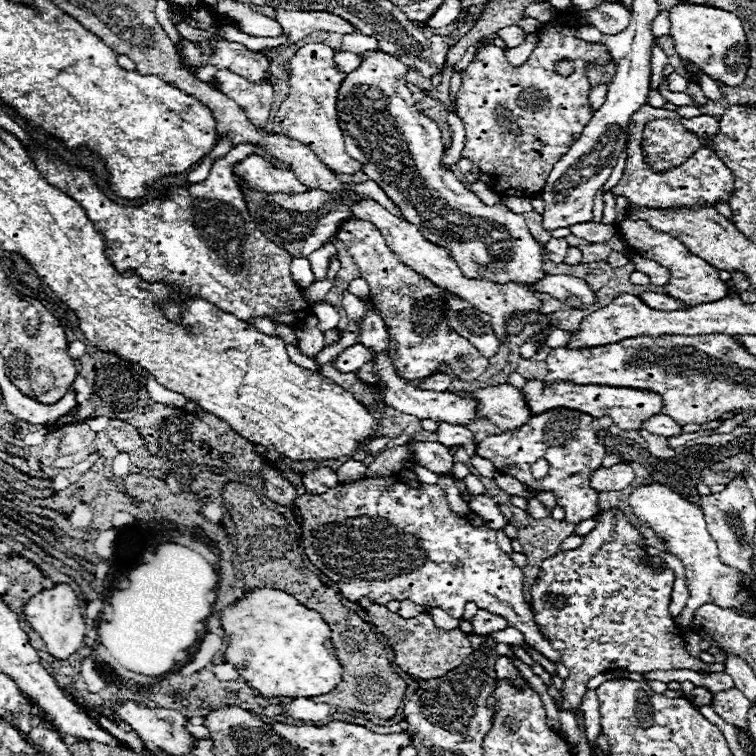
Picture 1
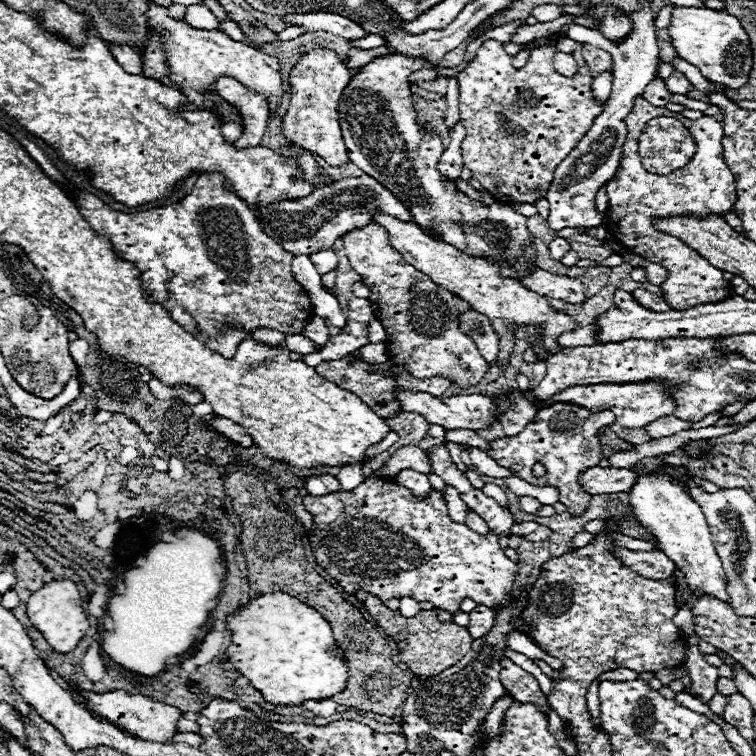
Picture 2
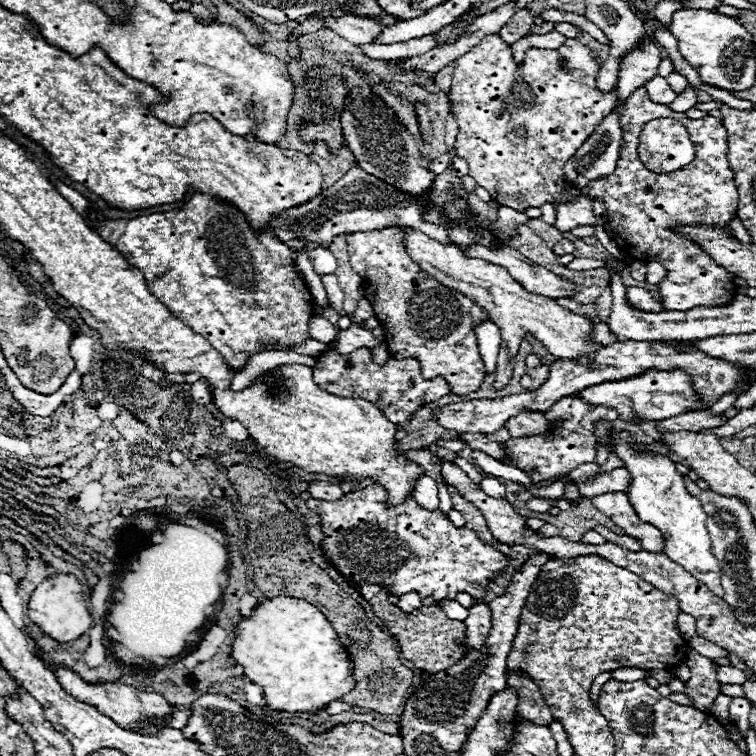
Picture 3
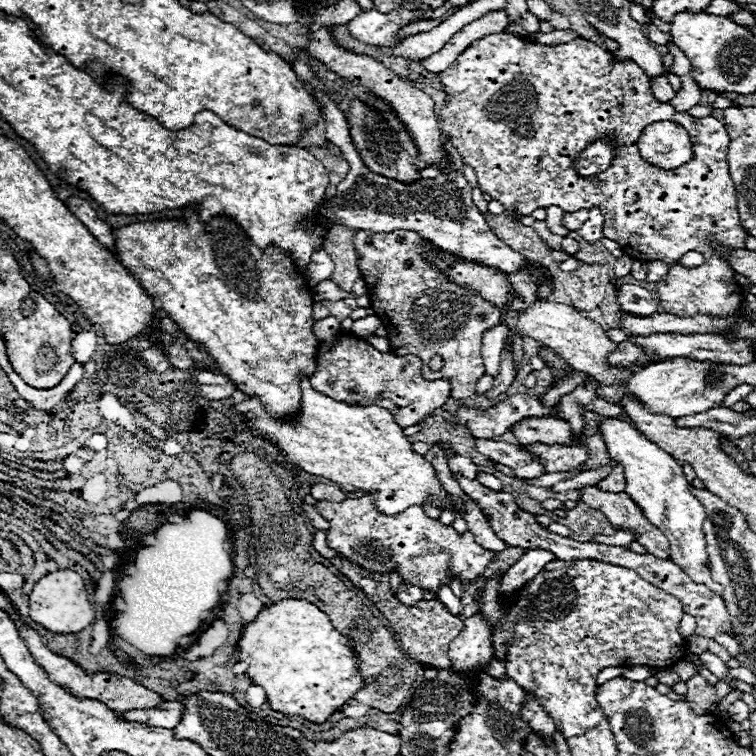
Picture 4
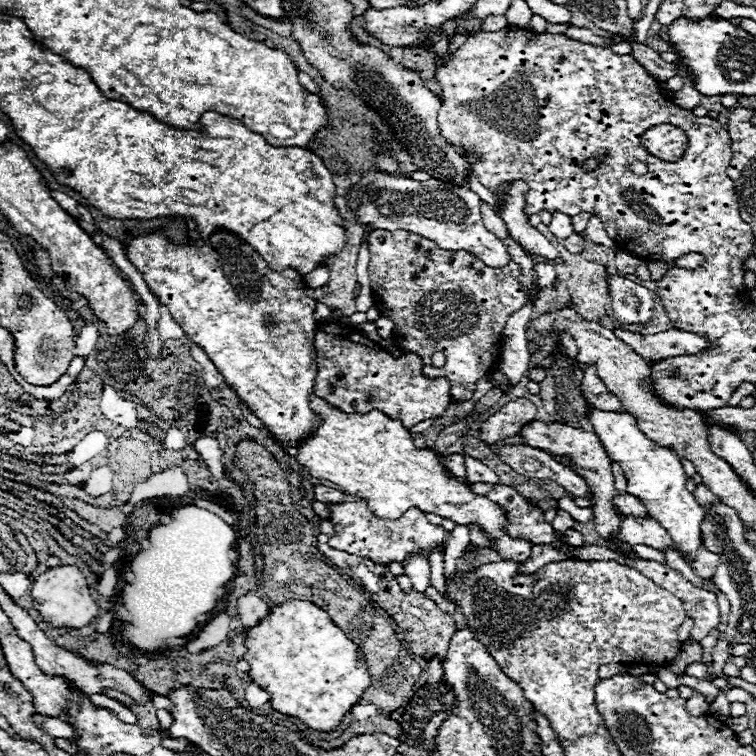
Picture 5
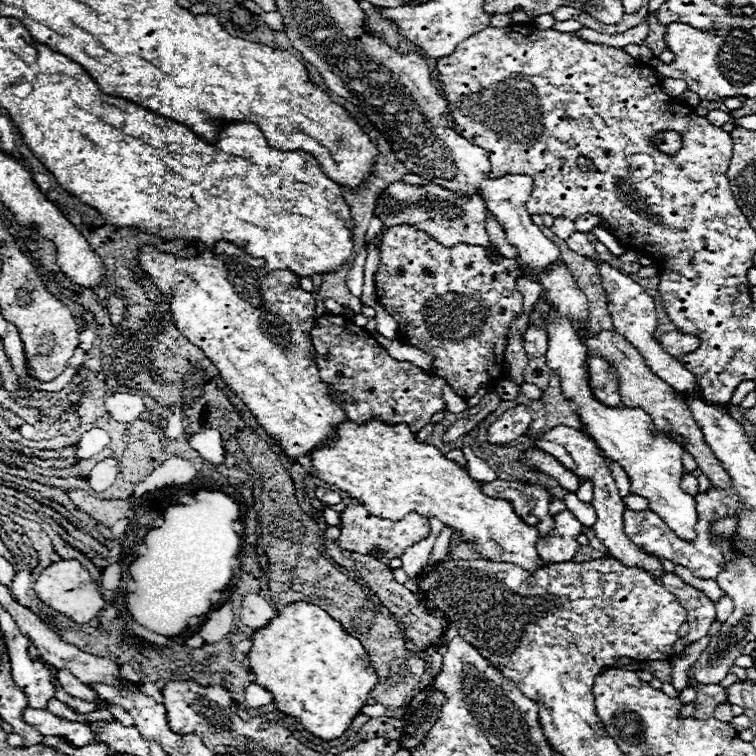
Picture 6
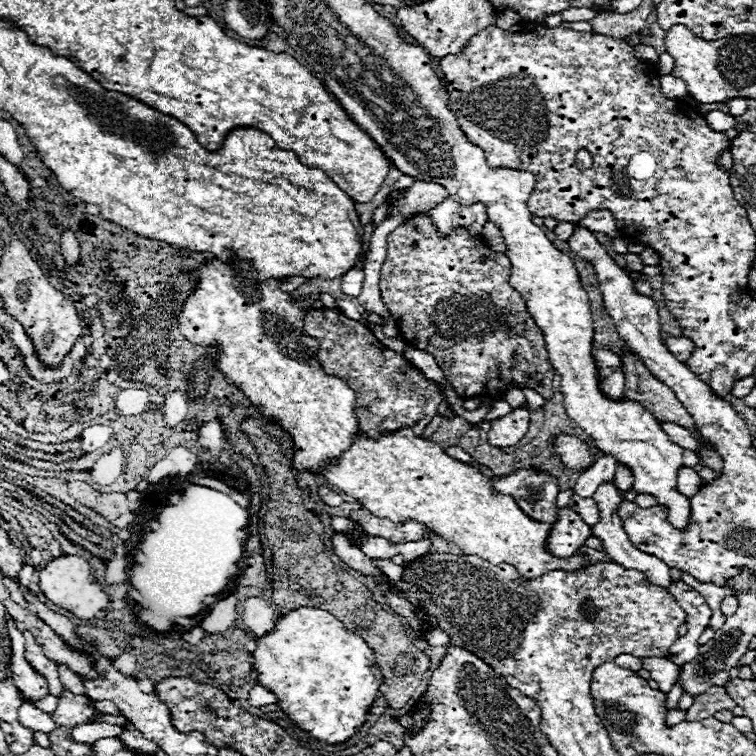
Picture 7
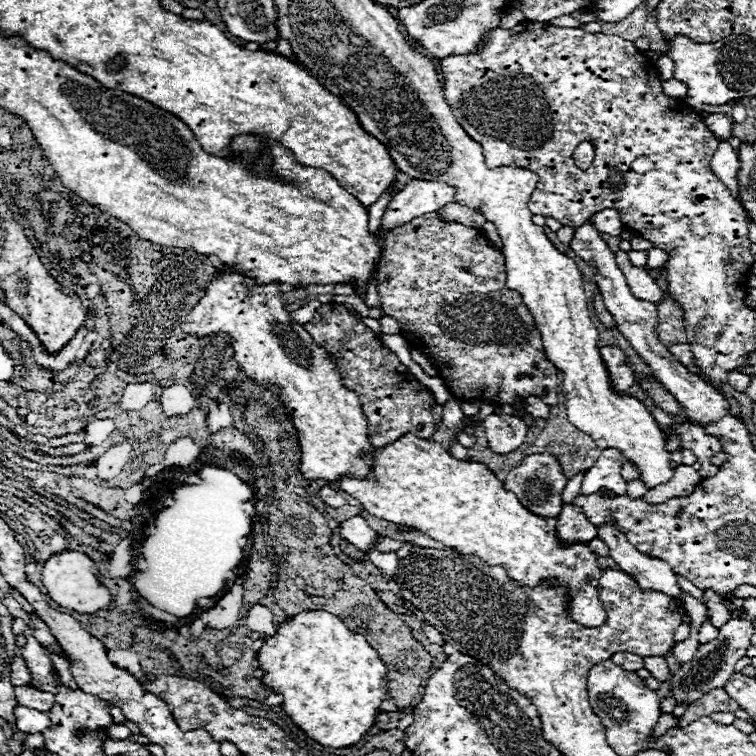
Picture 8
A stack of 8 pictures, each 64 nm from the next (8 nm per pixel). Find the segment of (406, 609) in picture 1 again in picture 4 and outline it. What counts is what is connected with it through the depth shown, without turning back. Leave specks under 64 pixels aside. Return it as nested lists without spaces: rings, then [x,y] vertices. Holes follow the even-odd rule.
[[[400,584],[398,588],[398,600],[404,604],[404,606],[412,606],[412,604],[418,604],[422,600],[422,590],[418,590],[416,586],[410,586],[410,588],[404,588]]]

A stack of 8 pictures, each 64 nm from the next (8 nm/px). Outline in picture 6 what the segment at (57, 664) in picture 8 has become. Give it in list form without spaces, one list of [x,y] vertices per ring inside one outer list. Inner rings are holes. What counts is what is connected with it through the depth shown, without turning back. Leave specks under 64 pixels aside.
[[[60,670],[58,672],[58,680],[60,680],[60,686],[74,698],[80,698],[80,700],[86,700],[86,702],[100,702],[100,698],[96,694],[90,692],[88,686],[84,686],[76,676],[72,676],[68,670]]]

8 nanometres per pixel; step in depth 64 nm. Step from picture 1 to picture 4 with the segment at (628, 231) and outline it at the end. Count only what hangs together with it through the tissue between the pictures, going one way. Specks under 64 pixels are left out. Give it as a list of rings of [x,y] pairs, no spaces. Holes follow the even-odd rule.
[[[504,32],[488,34],[488,36],[480,38],[480,40],[476,40],[468,50],[464,50],[458,56],[458,60],[440,74],[440,78],[442,78],[442,84],[444,84],[444,92],[446,92],[446,104],[444,104],[444,110],[440,114],[442,116],[442,130],[444,130],[444,134],[452,136],[452,142],[456,144],[456,148],[458,148],[458,152],[462,156],[462,162],[474,168],[476,180],[478,180],[478,186],[480,186],[482,192],[486,192],[494,200],[502,202],[502,206],[506,210],[514,210],[518,214],[530,214],[532,210],[546,208],[546,206],[560,206],[566,212],[598,206],[602,210],[602,214],[604,214],[604,234],[606,234],[606,238],[616,240],[620,244],[620,248],[626,252],[626,256],[630,256],[634,260],[662,260],[662,262],[666,262],[670,266],[668,274],[656,284],[658,286],[658,298],[660,298],[662,308],[666,312],[672,312],[672,314],[678,314],[678,316],[692,316],[696,312],[712,312],[712,314],[718,314],[718,316],[722,316],[722,314],[732,316],[740,308],[742,290],[740,290],[740,284],[736,282],[736,278],[734,278],[736,272],[726,264],[726,260],[722,260],[716,254],[715,249],[716,245],[745,248],[745,238],[748,236],[746,230],[740,226],[740,218],[738,218],[738,210],[736,210],[736,186],[734,186],[734,182],[730,178],[728,160],[726,160],[728,158],[728,148],[730,148],[730,138],[728,138],[726,126],[720,120],[716,120],[712,116],[694,118],[694,116],[686,114],[686,112],[676,112],[670,104],[658,102],[652,96],[650,78],[644,74],[642,68],[632,60],[613,62],[613,56],[608,50],[602,50],[600,46],[590,44],[588,40],[572,40],[572,42],[562,44],[562,46],[540,46],[540,44],[534,44],[528,38],[514,38],[514,36],[504,34]],[[656,120],[674,120],[674,122],[682,124],[688,130],[692,146],[694,146],[694,158],[686,166],[676,168],[676,170],[660,170],[660,168],[654,168],[654,166],[650,166],[648,162],[642,160],[636,142],[638,142],[638,138],[642,134],[642,128],[652,124],[652,122],[656,122]],[[604,132],[614,132],[614,136],[616,136],[616,158],[612,160],[612,168],[608,168],[602,174],[592,176],[592,180],[582,180],[572,170],[572,160],[580,154],[580,144],[590,144],[596,136],[602,136]],[[690,250],[704,254],[704,264],[702,266],[686,268],[686,266],[678,264],[678,260]]]

